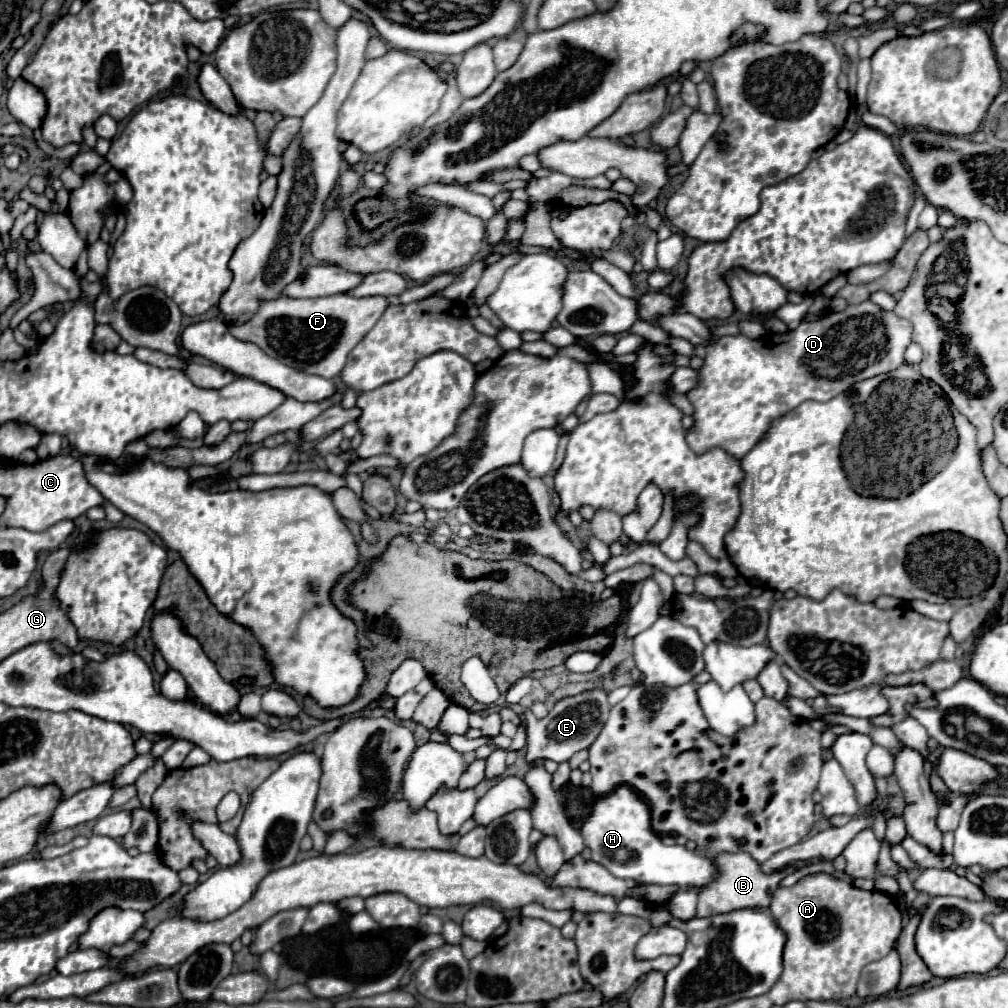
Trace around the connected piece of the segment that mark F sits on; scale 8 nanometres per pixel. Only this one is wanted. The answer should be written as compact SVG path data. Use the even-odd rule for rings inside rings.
M336 294L326 298L288 298L264 302L258 314L242 326L230 326L234 338L258 344L268 356L308 374L334 378L342 372L348 352L372 330L388 308L386 296L354 298Z

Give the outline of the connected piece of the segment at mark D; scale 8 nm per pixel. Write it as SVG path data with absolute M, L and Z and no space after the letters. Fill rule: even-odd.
M870 300L858 306L848 306L844 312L828 312L818 322L802 322L796 330L786 334L768 334L760 340L750 340L742 334L720 336L714 344L706 346L708 356L704 358L704 366L698 370L702 380L700 386L686 394L696 410L696 426L688 432L688 444L696 454L704 454L714 446L720 446L732 456L742 458L764 438L776 418L792 412L802 402L826 402L836 394L846 392L856 382L900 368L904 364L904 350L912 342L910 336L910 322L896 318L894 312L886 312Z

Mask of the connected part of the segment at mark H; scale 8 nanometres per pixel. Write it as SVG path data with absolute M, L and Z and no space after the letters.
M624 784L594 804L592 814L580 832L584 844L592 850L592 860L608 868L616 878L636 880L640 884L678 886L680 890L702 890L720 876L720 868L712 854L698 848L690 850L678 844L663 844L661 836L654 834L650 828L650 810L646 802Z

